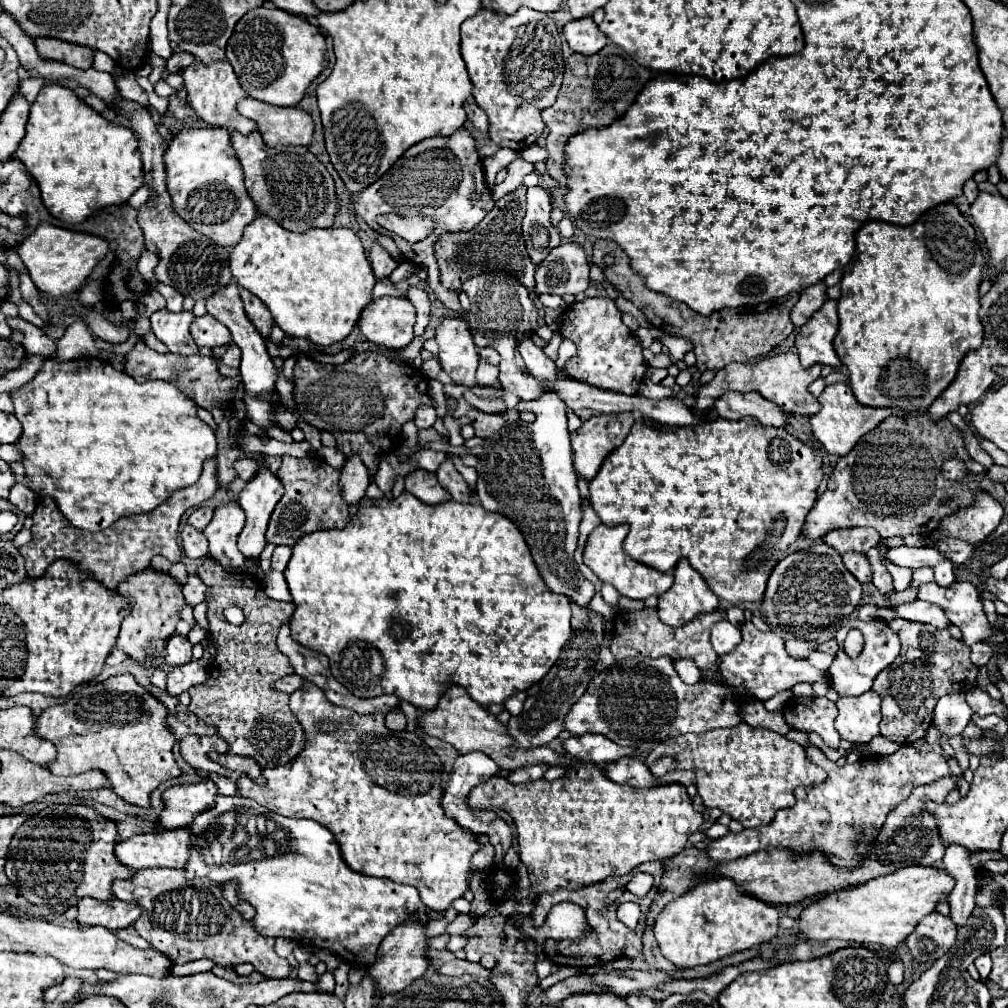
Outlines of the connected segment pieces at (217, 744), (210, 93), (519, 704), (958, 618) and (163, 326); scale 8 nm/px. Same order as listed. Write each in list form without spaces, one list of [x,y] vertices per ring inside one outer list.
[[[187,735],[185,739],[181,739],[181,755],[191,767],[217,775],[231,775],[229,769],[209,759],[211,749],[215,749],[217,753],[227,753],[229,745],[219,735]]]
[[[195,61],[193,65],[183,69],[183,77],[187,89],[187,103],[191,105],[191,109],[197,113],[201,121],[205,121],[211,127],[225,127],[229,131],[239,131],[243,135],[253,133],[257,129],[255,121],[237,113],[237,103],[245,99],[247,93],[239,85],[239,79],[233,67],[229,65],[229,61],[217,61],[213,65],[203,65],[201,61]]]
[[[523,691],[523,693],[517,693],[515,697],[509,697],[507,701],[505,701],[505,707],[507,707],[507,711],[511,713],[511,715],[515,715],[515,713],[521,713],[521,709],[523,709],[523,701],[527,699],[527,693]]]
[[[931,581],[917,589],[917,597],[939,605],[945,611],[947,619],[961,629],[963,641],[967,645],[991,637],[993,631],[983,613],[979,591],[975,585],[967,581],[955,581],[955,585],[939,587],[935,581]]]
[[[167,309],[151,315],[151,331],[159,341],[167,345],[171,353],[185,356],[199,354],[199,347],[191,337],[191,323],[195,315],[191,311],[171,313]]]

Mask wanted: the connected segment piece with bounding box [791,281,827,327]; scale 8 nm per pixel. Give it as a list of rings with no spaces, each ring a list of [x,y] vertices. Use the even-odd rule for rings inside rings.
[[[821,281],[819,285],[811,285],[811,287],[807,287],[807,289],[801,291],[799,301],[797,301],[795,307],[791,309],[791,321],[793,321],[797,327],[803,325],[803,323],[807,323],[807,319],[823,305],[823,301],[827,299],[825,291],[827,291],[827,287],[825,287],[823,281]]]

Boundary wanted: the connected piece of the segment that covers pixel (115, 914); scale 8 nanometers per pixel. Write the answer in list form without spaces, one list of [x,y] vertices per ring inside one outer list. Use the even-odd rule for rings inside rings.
[[[83,897],[79,901],[79,923],[81,925],[103,925],[111,931],[127,929],[141,915],[139,905],[123,903],[119,899],[97,901],[91,897]]]

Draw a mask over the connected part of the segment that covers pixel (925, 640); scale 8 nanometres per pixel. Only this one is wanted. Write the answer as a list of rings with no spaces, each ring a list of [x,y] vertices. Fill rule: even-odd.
[[[893,619],[889,621],[891,629],[899,633],[901,639],[901,653],[891,663],[889,669],[879,673],[873,683],[873,691],[881,695],[881,735],[899,743],[911,745],[917,739],[925,737],[931,721],[933,721],[933,707],[939,697],[947,693],[967,693],[975,687],[977,679],[977,665],[971,663],[969,653],[971,649],[949,635],[949,631],[939,631],[925,623]]]

